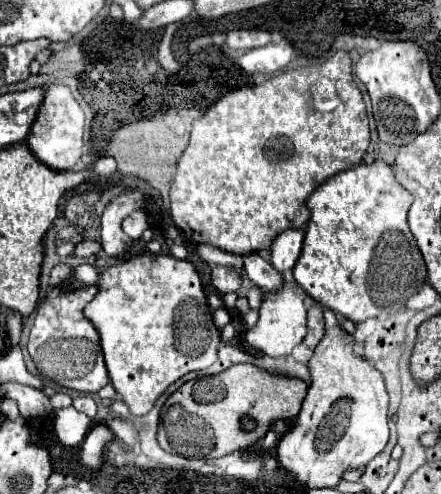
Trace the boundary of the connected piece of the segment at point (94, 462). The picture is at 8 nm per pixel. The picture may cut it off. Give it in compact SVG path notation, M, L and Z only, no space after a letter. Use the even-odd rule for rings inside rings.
M94 425L86 435L80 450L80 463L90 469L98 471L102 467L102 451L104 445L110 443L114 437L104 425Z

